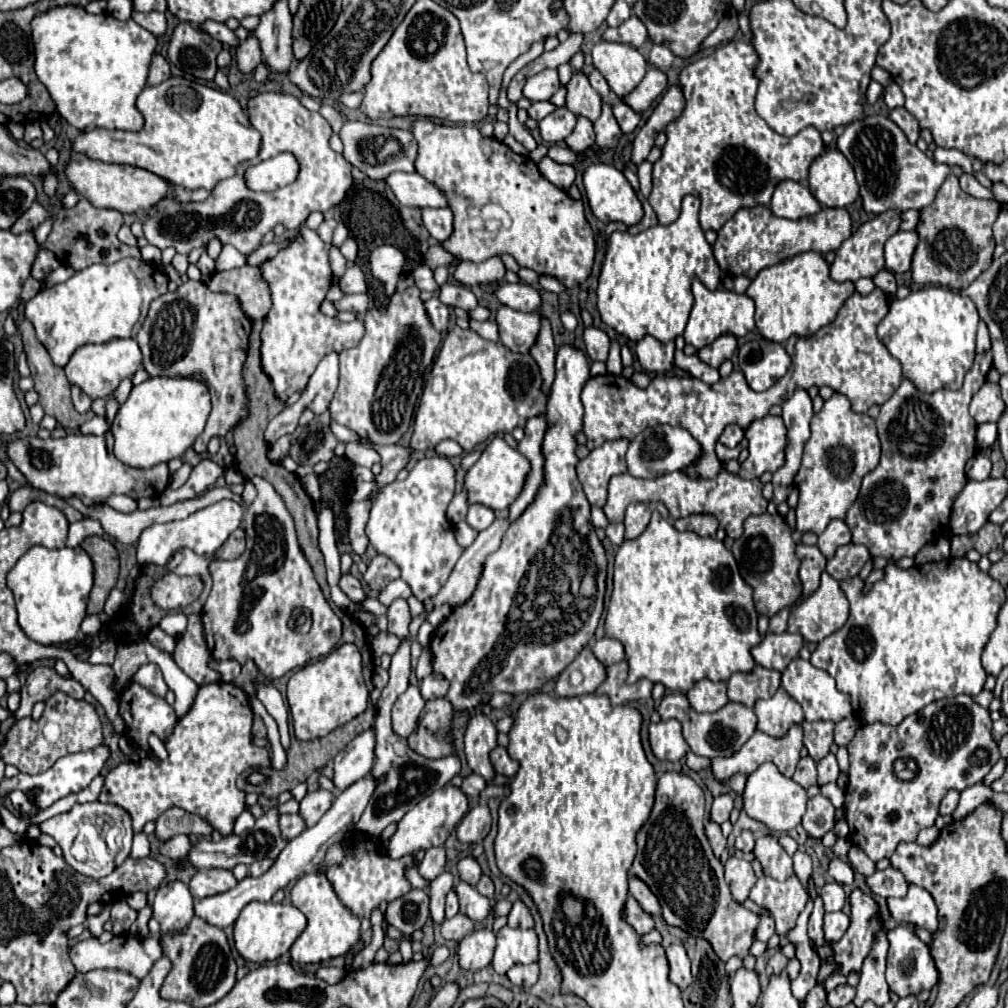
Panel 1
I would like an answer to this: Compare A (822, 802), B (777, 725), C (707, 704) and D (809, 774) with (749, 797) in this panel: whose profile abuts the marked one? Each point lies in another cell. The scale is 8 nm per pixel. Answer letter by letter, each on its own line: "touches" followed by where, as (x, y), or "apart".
A: touches (804, 811)
B: apart
C: apart
D: touches (798, 783)

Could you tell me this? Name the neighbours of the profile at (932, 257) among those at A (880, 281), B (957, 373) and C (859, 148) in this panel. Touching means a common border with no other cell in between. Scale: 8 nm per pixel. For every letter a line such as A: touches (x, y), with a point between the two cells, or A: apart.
A: apart
B: touches (939, 286)
C: touches (936, 193)

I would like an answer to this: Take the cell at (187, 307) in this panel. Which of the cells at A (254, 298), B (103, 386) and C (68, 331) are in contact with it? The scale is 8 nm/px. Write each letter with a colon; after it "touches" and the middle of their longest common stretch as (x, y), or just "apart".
A: touches (235, 297)
B: touches (140, 350)
C: touches (147, 312)

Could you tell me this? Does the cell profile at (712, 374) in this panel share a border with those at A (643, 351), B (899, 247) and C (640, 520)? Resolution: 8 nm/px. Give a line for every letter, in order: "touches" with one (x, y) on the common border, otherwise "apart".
A: touches (673, 357)
B: apart
C: apart

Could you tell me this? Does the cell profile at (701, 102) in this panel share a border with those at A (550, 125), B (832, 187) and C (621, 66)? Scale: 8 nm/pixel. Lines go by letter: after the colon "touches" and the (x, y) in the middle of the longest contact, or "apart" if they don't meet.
A: apart
B: touches (812, 162)
C: apart

